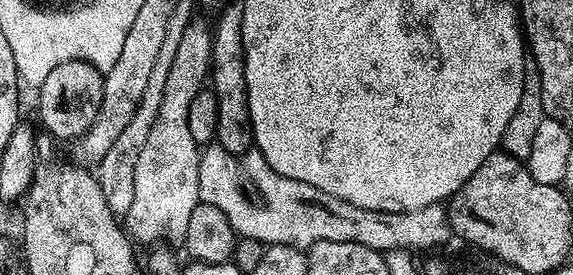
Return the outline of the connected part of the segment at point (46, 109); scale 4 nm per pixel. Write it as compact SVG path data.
M66 62L57 64L49 76L45 76L45 84L38 87L39 118L43 121L42 129L52 139L67 138L74 140L83 135L93 124L99 111L103 95L103 74L90 62Z

